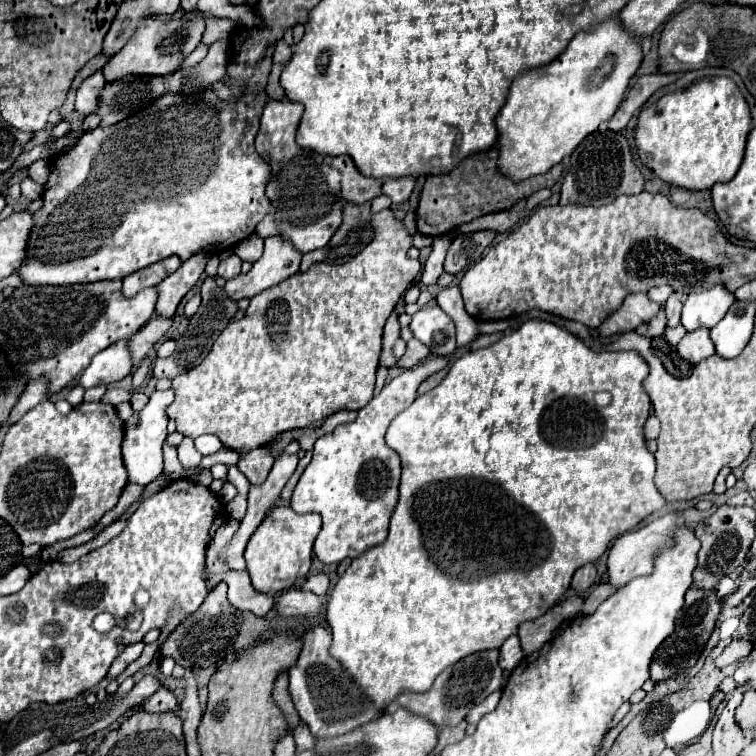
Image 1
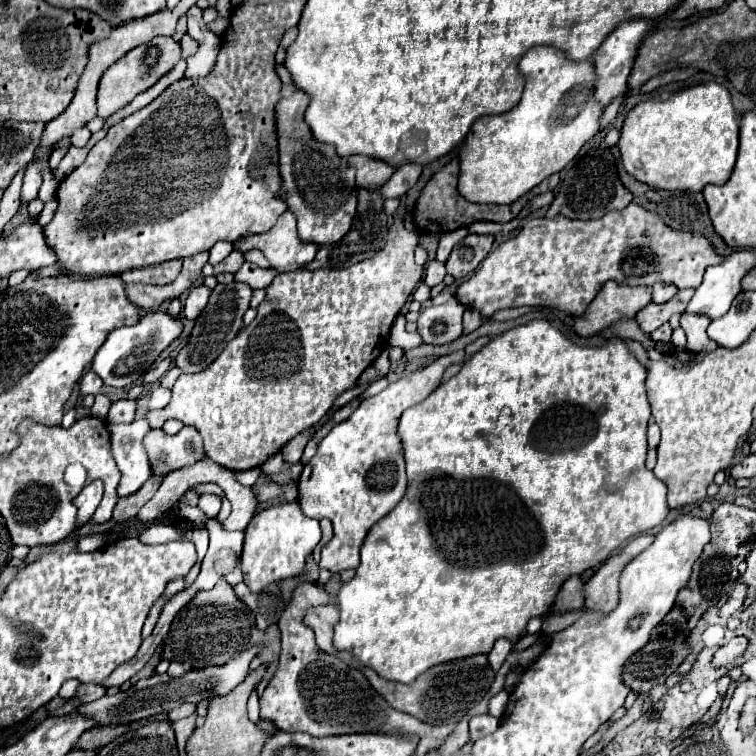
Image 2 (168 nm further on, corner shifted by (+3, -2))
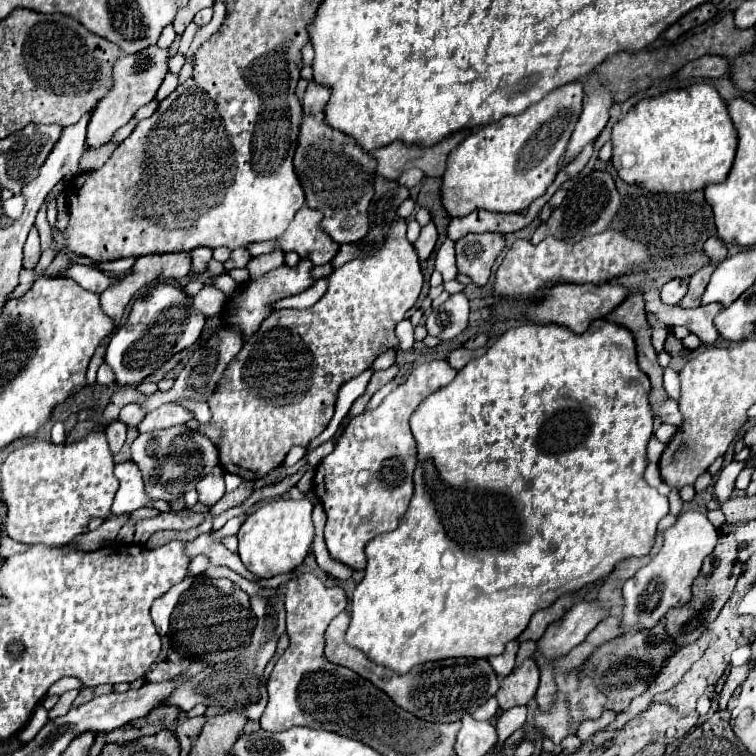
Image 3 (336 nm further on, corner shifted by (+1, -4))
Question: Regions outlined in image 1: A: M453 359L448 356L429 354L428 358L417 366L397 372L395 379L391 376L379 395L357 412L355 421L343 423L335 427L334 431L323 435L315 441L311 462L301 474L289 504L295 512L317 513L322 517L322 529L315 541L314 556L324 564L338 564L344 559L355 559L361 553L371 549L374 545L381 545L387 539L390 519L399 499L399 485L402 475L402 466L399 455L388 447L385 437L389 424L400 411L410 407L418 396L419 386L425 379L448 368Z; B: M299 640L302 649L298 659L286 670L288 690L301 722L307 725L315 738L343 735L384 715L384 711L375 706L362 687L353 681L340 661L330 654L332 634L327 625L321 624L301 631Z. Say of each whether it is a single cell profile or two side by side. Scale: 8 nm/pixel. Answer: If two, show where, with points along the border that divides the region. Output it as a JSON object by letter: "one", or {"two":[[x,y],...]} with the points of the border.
{"A":"one","B":"one"}

